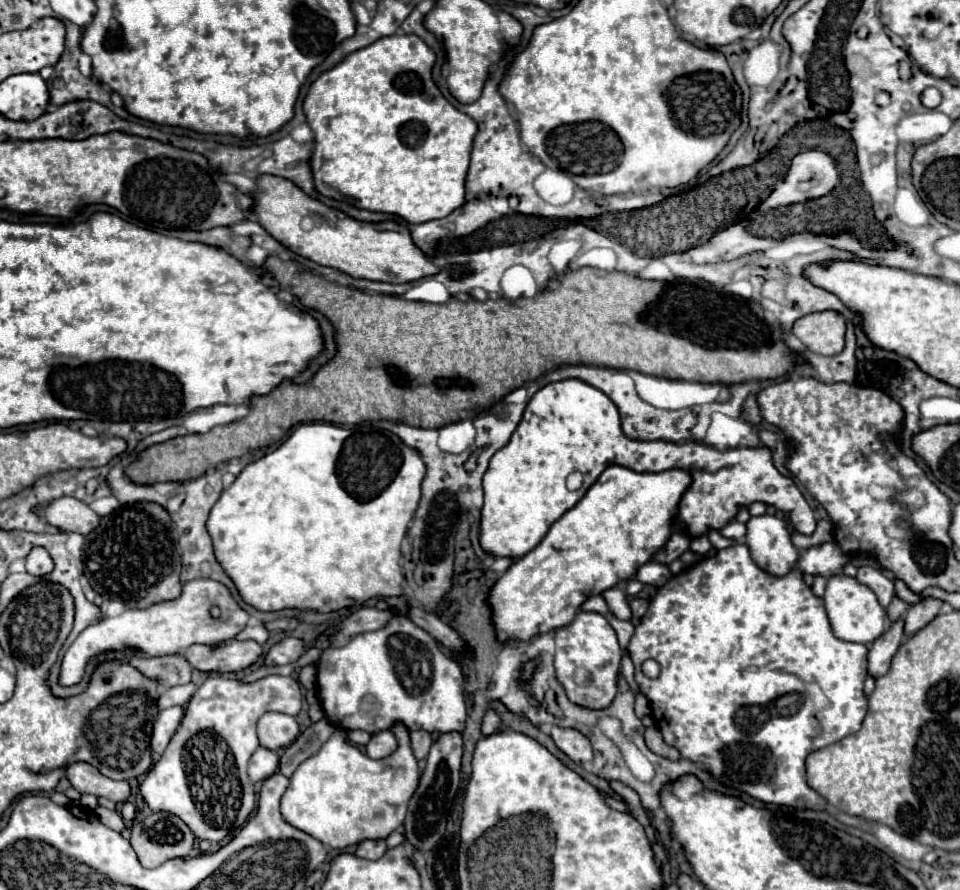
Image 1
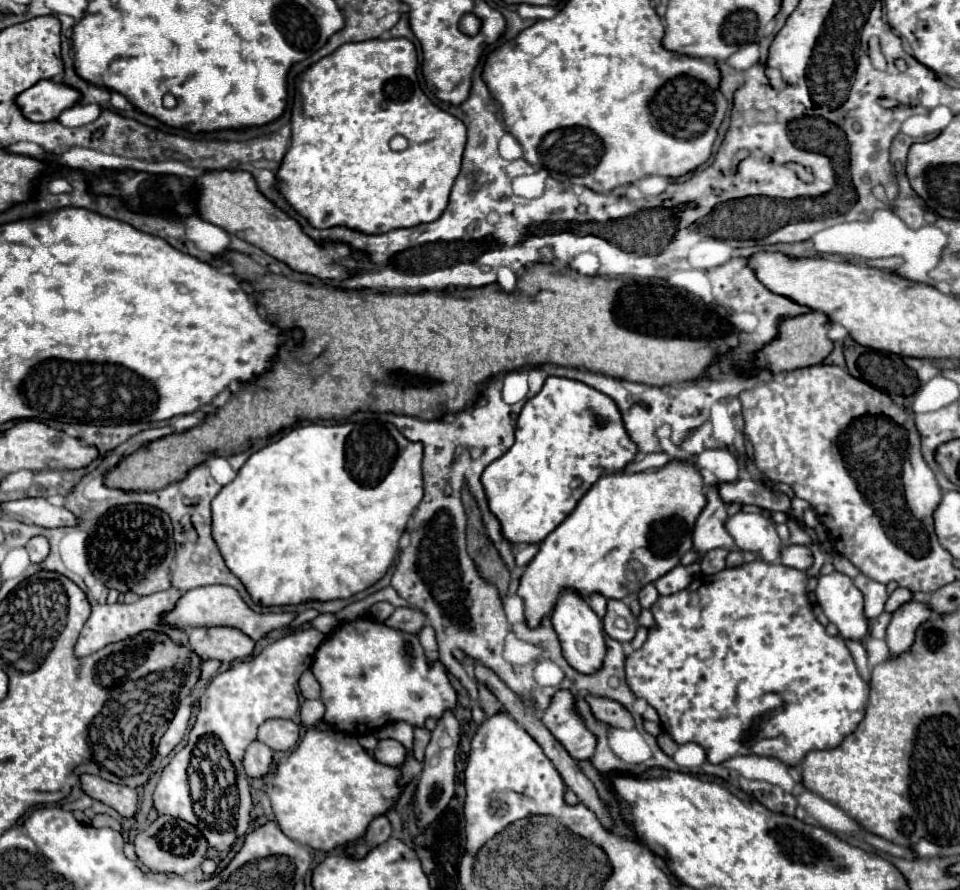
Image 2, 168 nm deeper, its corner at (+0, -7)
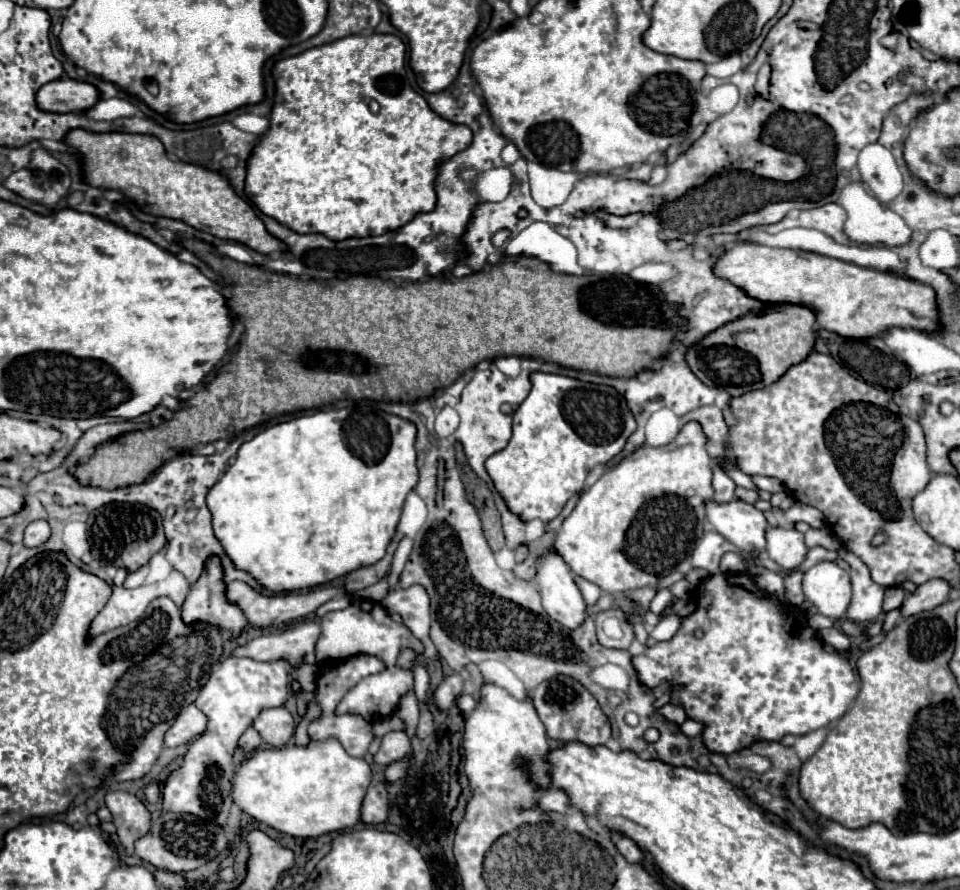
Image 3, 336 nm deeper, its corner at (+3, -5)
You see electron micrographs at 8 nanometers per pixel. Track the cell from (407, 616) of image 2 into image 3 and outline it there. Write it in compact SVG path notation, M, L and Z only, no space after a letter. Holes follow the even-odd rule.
M423 586L395 588L389 590L381 604L389 612L397 612L403 618L403 624L413 632L417 640L423 642L425 656L437 658L437 648L429 640L429 594Z

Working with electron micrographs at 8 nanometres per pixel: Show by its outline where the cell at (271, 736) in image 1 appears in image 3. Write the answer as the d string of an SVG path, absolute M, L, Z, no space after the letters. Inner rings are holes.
M277 706L277 708L263 710L255 718L253 728L261 734L261 738L267 744L279 748L279 746L285 746L287 740L293 736L295 720L293 720L291 712L285 706Z

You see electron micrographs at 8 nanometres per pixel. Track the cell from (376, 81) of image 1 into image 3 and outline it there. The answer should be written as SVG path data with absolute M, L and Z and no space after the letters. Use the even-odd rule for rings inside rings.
M375 32L369 36L359 36L359 34L345 36L345 38L333 40L329 44L309 48L297 56L289 56L289 58L275 62L271 74L275 80L275 98L273 98L271 116L269 116L271 124L269 124L269 130L263 136L259 136L259 142L257 142L257 146L253 146L253 154L249 156L249 170L245 176L245 194L251 200L251 204L257 206L263 214L275 218L277 222L281 222L283 226L291 228L297 234L323 234L329 240L337 242L337 240L345 240L345 238L353 238L353 236L379 236L379 234L405 226L409 220L413 220L415 214L433 210L433 206L437 202L437 194L433 190L433 182L437 176L437 162L451 158L459 150L465 150L465 146L469 146L469 142L473 138L473 134L467 126L451 124L451 122L443 120L441 116L433 114L433 110L429 110L425 98L419 96L409 86L407 76L405 76L405 44L401 42L399 36L393 36L393 34ZM371 100L379 102L379 106L381 106L379 114L373 114L369 110Z

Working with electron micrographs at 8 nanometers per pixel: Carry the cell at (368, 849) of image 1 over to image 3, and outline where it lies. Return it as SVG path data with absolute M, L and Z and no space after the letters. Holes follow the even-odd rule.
M375 782L367 788L363 806L361 806L361 820L365 824L381 824L387 820L387 790L383 782Z

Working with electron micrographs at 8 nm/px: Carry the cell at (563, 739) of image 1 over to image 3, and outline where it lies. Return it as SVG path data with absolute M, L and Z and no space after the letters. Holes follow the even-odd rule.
M557 674L551 676L549 680L543 680L533 690L533 704L541 722L545 724L547 736L551 736L553 740L561 740L561 742L579 740L587 746L597 746L597 744L607 744L611 738L609 718L603 714L593 694L575 678Z

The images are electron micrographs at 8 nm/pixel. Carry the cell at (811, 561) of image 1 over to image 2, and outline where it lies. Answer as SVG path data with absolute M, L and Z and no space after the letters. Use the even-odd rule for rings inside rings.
M790 544L782 550L782 564L796 568L796 570L808 570L812 568L812 550L808 546L796 546Z

